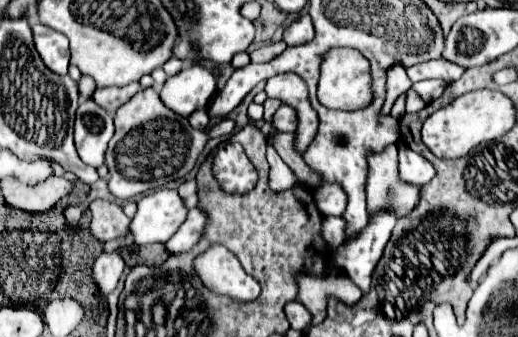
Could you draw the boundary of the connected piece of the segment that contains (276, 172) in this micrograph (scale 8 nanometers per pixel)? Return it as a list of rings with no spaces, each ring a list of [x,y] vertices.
[[[267,145],[267,161],[271,165],[271,169],[269,169],[269,189],[279,193],[279,191],[291,189],[293,185],[299,183],[299,179],[295,179],[295,173],[289,169],[289,165],[277,155],[277,151],[271,145]]]

